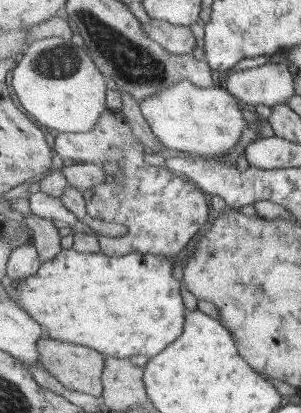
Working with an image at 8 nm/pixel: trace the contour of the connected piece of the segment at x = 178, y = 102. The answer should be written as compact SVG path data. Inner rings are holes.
M182 80L178 82L178 84L172 84L172 86L168 86L168 88L164 88L160 90L160 92L142 100L142 102L138 103L141 113L145 118L148 126L152 133L156 136L156 138L161 142L163 147L171 148L175 153L181 154L198 154L199 156L206 157L216 157L227 155L232 152L233 147L236 147L238 141L240 141L240 137L242 137L242 131L246 126L251 127L251 125L246 124L247 121L244 119L244 115L242 115L242 111L240 111L240 107L238 107L238 103L236 103L237 97L232 95L228 89L221 89L215 87L204 88L200 85L196 85L192 80Z

